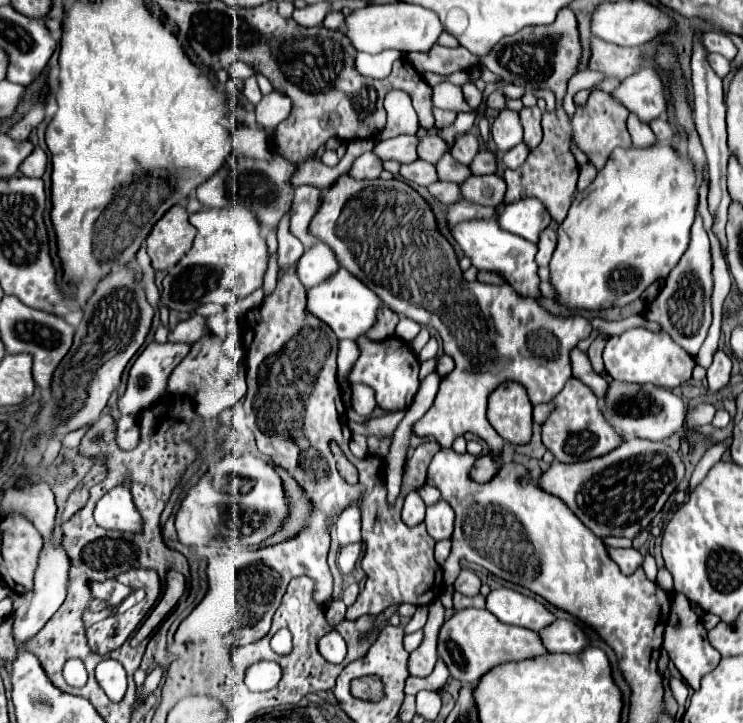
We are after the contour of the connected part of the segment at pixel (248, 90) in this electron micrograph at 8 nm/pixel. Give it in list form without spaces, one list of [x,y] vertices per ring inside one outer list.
[[[252,76],[252,78],[248,78],[248,80],[244,82],[242,94],[244,94],[244,98],[246,98],[250,104],[258,104],[258,102],[260,102],[262,94],[260,94],[260,88],[258,88],[258,84],[256,84],[256,76]]]

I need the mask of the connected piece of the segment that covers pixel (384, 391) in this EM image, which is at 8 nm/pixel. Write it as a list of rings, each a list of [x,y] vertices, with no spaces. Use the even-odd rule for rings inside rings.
[[[360,336],[360,338],[356,338],[356,344],[360,350],[360,356],[354,362],[352,370],[348,372],[348,380],[370,384],[376,390],[378,406],[386,412],[408,408],[420,386],[420,380],[418,380],[420,362],[414,356],[414,352],[408,348],[408,344],[404,340],[400,340],[398,336],[390,336],[382,342],[374,342],[366,336]]]

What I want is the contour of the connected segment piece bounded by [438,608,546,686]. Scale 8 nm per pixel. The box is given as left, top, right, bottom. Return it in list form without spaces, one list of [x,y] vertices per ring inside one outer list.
[[[476,608],[458,610],[448,620],[444,620],[438,632],[438,656],[448,666],[450,676],[460,680],[462,686],[478,682],[484,672],[502,662],[516,662],[544,652],[546,648],[542,648],[542,642],[538,640],[536,632],[518,626],[506,626],[488,610],[476,610]]]

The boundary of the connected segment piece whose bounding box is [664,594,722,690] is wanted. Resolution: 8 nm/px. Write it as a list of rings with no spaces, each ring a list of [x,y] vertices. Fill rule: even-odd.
[[[674,594],[674,598],[672,598],[672,612],[678,616],[678,624],[666,628],[666,632],[664,632],[664,650],[670,654],[670,660],[674,662],[674,666],[682,674],[682,678],[688,682],[688,686],[698,690],[702,676],[712,672],[718,666],[722,656],[718,654],[716,648],[710,646],[708,636],[706,636],[706,628],[702,626],[700,616],[696,616],[690,610],[690,604],[688,604],[688,600],[682,594]]]

